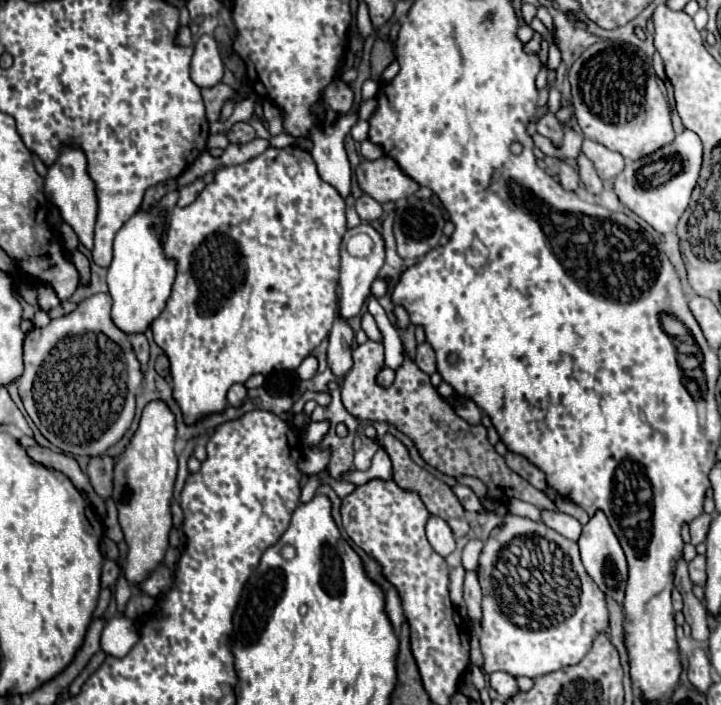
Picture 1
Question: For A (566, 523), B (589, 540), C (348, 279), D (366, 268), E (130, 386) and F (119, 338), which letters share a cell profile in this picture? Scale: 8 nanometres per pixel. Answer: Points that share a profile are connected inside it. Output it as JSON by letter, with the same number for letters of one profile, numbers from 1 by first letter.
{"A":1,"B":2,"C":3,"D":3,"E":4,"F":4}

